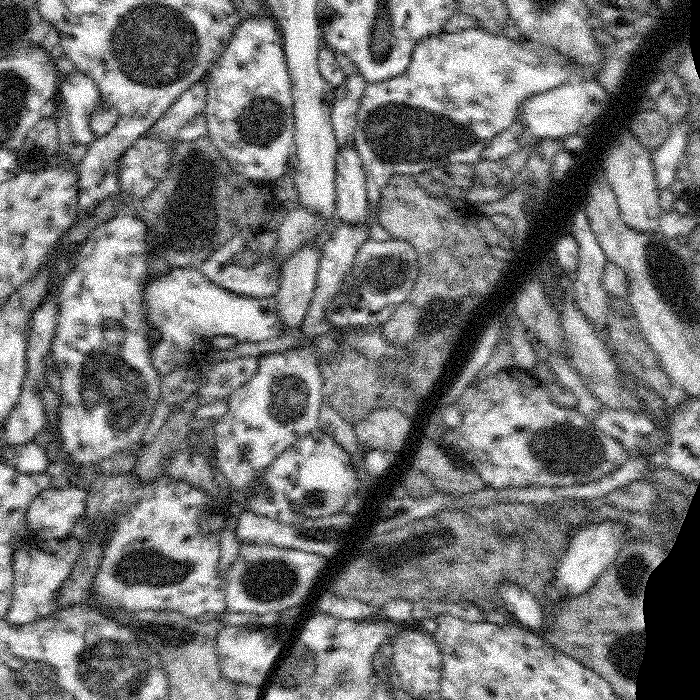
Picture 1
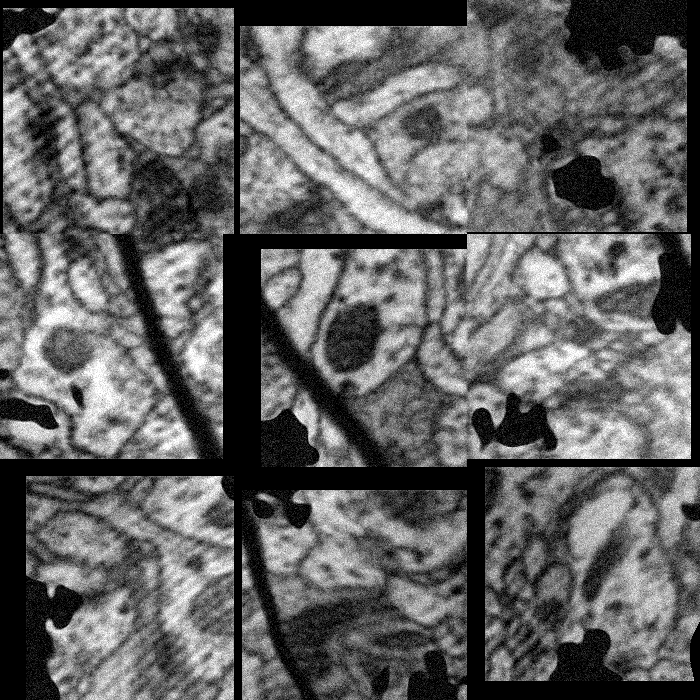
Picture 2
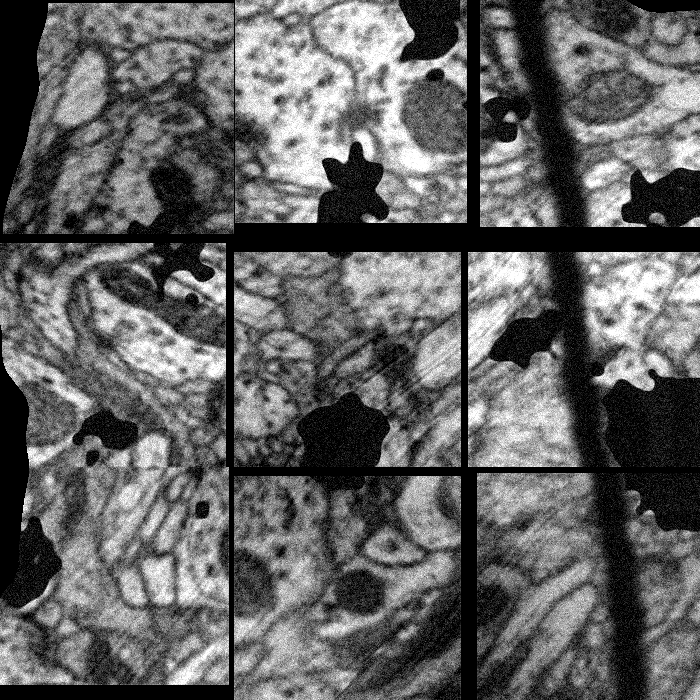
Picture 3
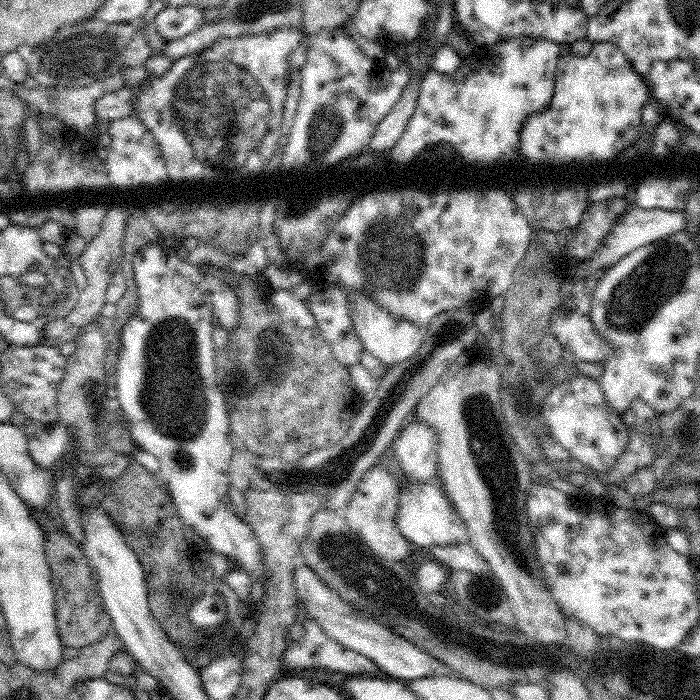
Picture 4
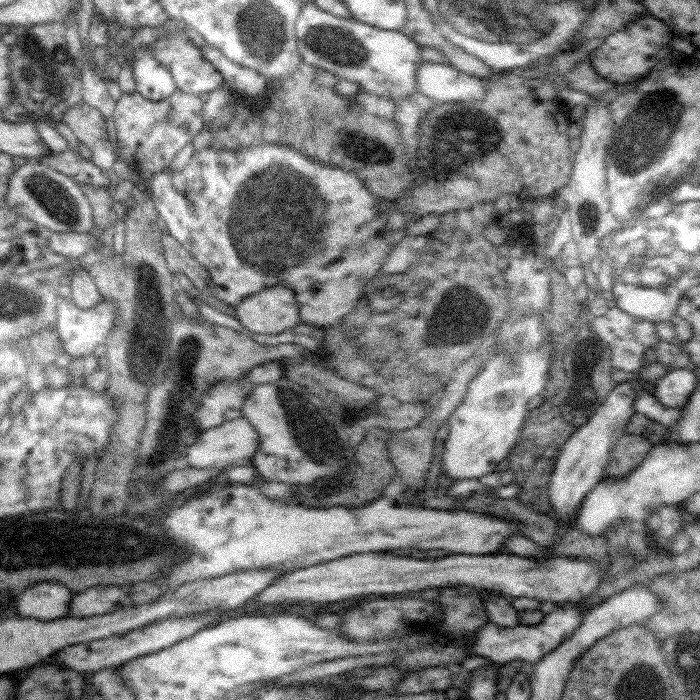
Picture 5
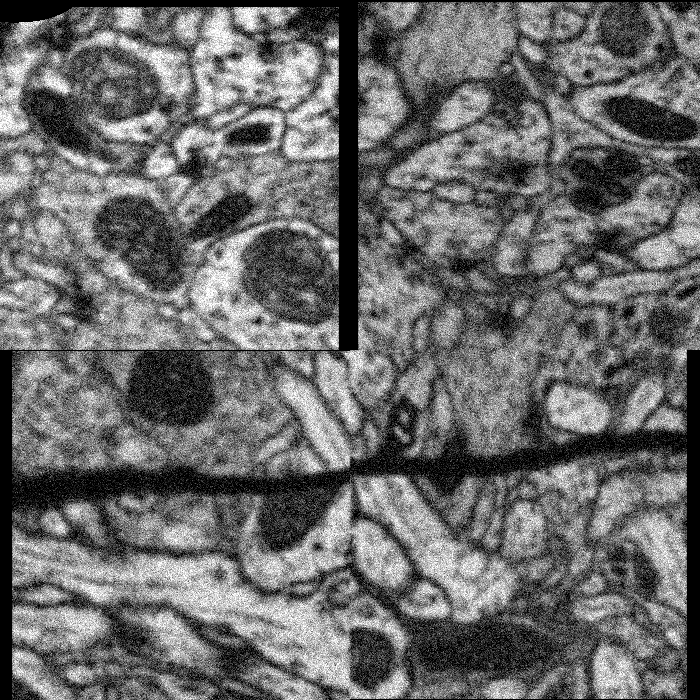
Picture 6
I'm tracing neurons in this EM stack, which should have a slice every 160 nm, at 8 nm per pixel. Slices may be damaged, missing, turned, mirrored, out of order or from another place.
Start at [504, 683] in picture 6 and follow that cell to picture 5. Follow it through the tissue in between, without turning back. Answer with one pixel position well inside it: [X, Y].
[46, 601]

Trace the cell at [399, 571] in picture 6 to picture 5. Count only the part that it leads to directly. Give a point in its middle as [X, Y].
[217, 447]

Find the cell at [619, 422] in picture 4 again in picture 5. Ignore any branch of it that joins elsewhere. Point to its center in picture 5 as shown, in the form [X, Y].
[80, 333]

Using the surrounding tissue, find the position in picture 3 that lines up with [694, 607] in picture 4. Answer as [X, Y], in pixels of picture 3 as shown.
[159, 546]

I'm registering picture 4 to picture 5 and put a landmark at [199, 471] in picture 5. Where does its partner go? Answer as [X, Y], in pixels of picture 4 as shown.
[488, 574]

